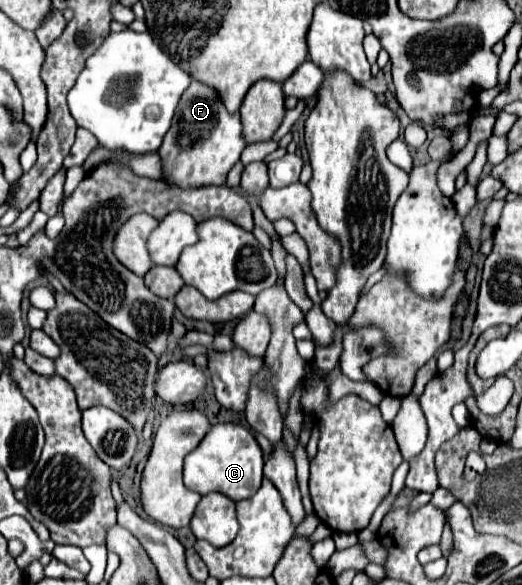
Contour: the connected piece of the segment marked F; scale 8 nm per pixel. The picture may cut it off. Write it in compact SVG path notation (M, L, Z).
M191 81L189 89L179 101L173 125L159 149L163 161L163 181L181 185L181 189L197 189L199 185L223 185L227 173L239 161L243 149L245 141L241 137L239 113L231 115L211 87L199 81Z

